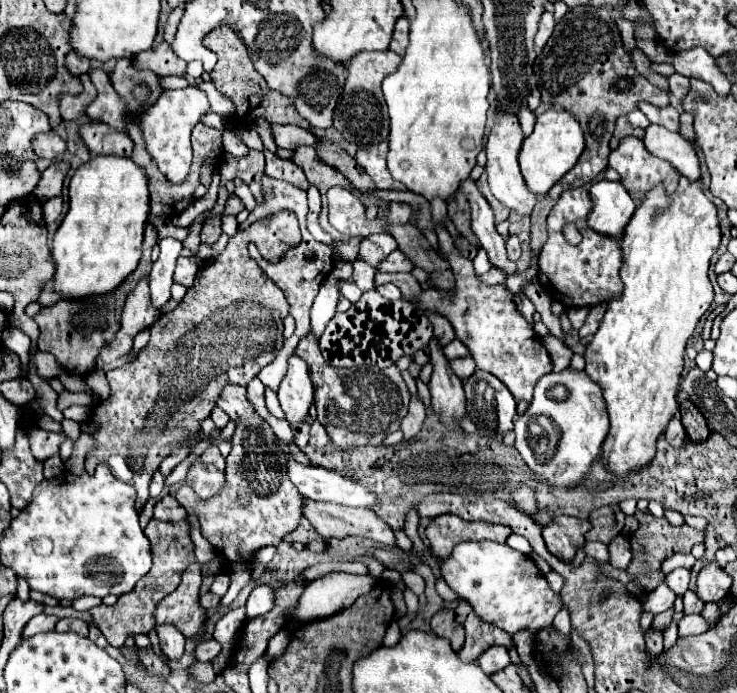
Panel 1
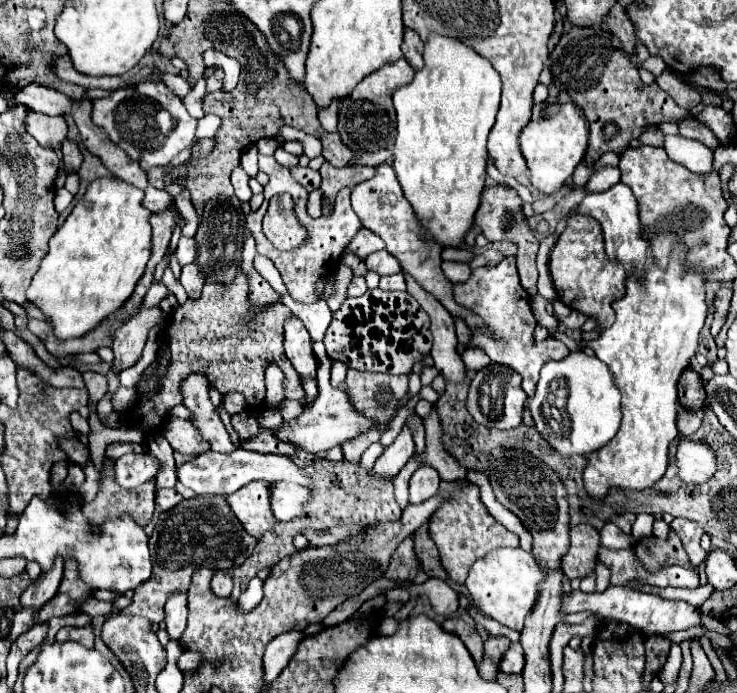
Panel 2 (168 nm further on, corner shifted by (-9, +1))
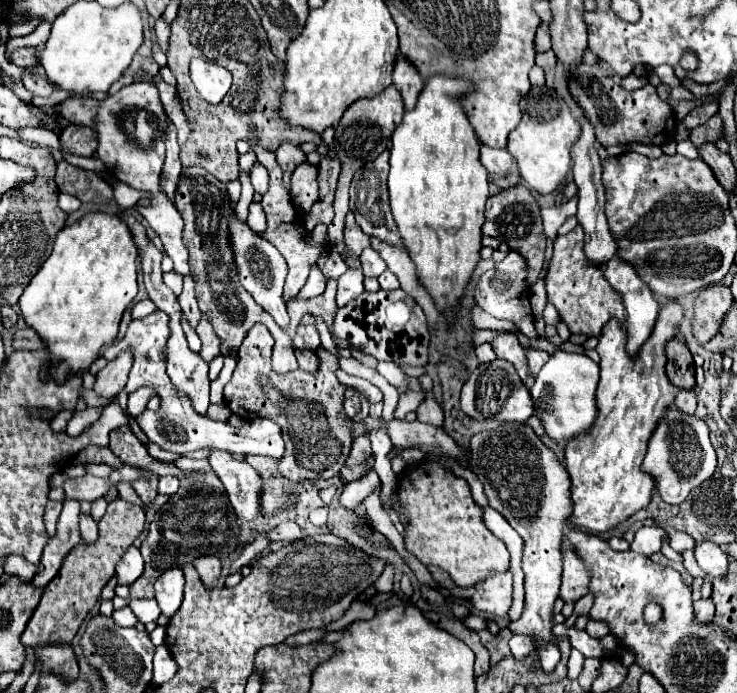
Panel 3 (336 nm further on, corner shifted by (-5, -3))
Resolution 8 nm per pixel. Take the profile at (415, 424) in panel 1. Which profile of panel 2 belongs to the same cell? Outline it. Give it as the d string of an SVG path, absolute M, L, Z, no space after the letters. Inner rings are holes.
M402 428L398 438L376 460L372 474L380 480L392 480L400 472L400 468L412 458L414 452L416 452L416 446L412 440L412 432L408 428Z

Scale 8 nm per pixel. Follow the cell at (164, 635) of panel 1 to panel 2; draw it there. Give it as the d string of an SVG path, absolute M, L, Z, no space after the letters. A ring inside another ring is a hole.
M184 592L172 594L164 608L166 608L166 630L172 640L180 640L180 636L186 628L186 614L188 614L186 594Z

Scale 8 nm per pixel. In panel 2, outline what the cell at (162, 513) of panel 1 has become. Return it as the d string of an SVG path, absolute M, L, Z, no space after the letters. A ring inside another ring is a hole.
M156 488L156 506L160 510L170 510L174 504L178 504L182 500L182 496L172 488L172 490L166 490L166 488Z

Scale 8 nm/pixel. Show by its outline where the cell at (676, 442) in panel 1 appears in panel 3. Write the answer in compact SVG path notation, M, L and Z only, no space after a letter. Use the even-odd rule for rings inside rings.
M680 390L676 400L674 400L674 406L680 412L690 412L690 416L692 416L696 412L696 394L694 394L694 390Z

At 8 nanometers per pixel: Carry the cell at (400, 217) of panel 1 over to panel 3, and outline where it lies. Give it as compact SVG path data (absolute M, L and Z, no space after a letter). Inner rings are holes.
M254 146L254 152L258 156L258 162L268 170L270 174L270 186L268 186L268 192L262 196L262 206L264 206L264 212L266 212L266 230L260 232L260 236L264 240L268 240L274 248L278 248L278 252L284 256L286 264L288 264L288 276L286 276L286 284L284 284L284 298L292 298L300 292L300 288L304 286L306 278L308 278L308 272L310 268L318 262L318 258L324 254L324 248L328 246L326 242L316 242L312 238L312 234L302 226L300 218L298 218L298 210L294 208L292 200L290 200L290 194L282 182L282 168L278 166L276 162L276 156L274 152L266 152L262 150L260 146Z

